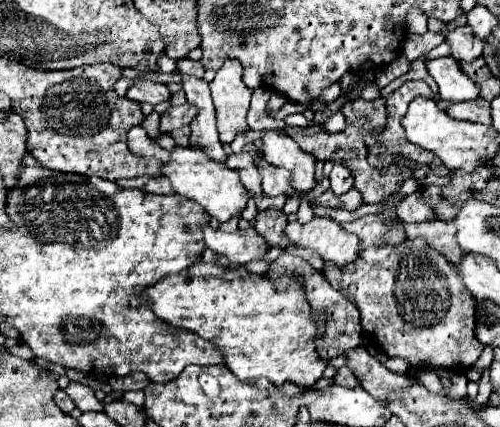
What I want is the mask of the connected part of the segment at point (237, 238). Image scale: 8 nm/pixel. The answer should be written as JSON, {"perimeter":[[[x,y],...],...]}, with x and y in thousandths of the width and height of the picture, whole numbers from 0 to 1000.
{"perimeter":[[[400,527],[400,536],[408,546],[412,578],[432,593],[448,593],[468,616],[496,616],[504,607],[516,607],[536,583],[528,560],[520,560],[504,532],[476,546],[452,546],[420,527]]]}

